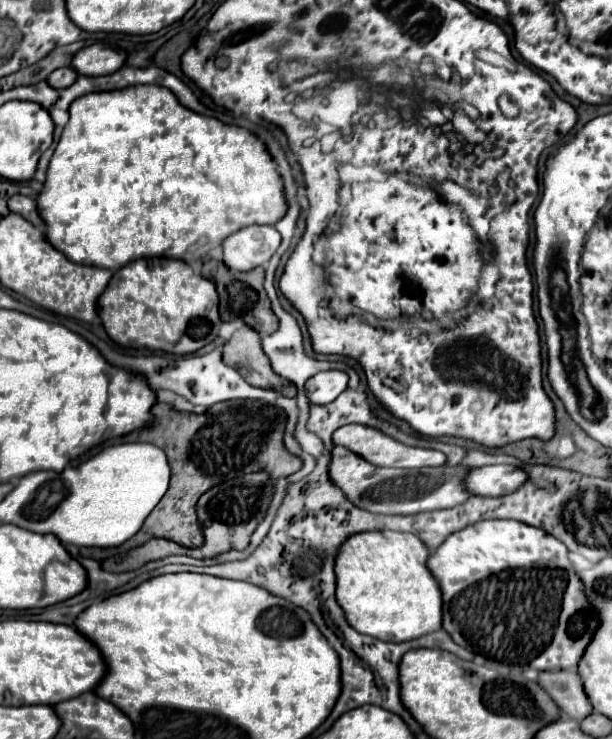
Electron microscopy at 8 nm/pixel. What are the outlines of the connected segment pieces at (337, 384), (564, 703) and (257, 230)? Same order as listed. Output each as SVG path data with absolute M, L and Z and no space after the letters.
M319 371L305 383L305 393L311 403L331 403L347 389L347 381L349 377L345 371Z
M575 669L543 671L539 673L539 683L555 699L563 715L583 721L583 717L593 713L593 705L587 699L581 675Z
M251 225L223 241L223 261L233 271L249 271L253 267L267 265L279 245L279 231L271 225Z

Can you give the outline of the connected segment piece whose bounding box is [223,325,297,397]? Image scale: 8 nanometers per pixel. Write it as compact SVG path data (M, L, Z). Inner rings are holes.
M249 325L237 329L233 337L223 345L223 359L227 365L235 367L247 383L255 387L277 389L287 397L297 395L297 387L271 369L271 361L263 353L261 337Z

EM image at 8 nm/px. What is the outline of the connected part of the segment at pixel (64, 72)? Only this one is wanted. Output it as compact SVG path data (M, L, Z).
M61 67L61 69L55 69L49 77L47 77L47 83L53 85L55 89L63 89L63 87L69 87L73 85L77 79L77 71L73 67Z

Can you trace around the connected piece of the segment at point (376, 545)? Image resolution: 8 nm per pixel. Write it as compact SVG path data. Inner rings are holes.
M369 531L349 537L335 561L337 601L359 633L403 643L443 627L443 599L435 575L427 569L429 549L413 533Z

